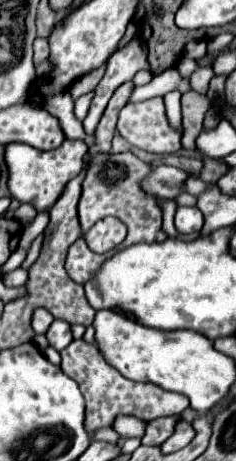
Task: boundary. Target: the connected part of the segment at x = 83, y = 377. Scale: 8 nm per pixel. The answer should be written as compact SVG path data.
M73 340L65 350L61 350L61 358L61 370L77 382L85 398L85 428L89 434L93 434L101 426L111 426L113 418L119 414L131 414L145 422L151 422L161 416L181 414L187 408L187 398L183 394L157 388L155 384L133 382L125 378L119 370L105 362L105 356L101 354L101 350L97 350L95 344L87 344L85 340Z

